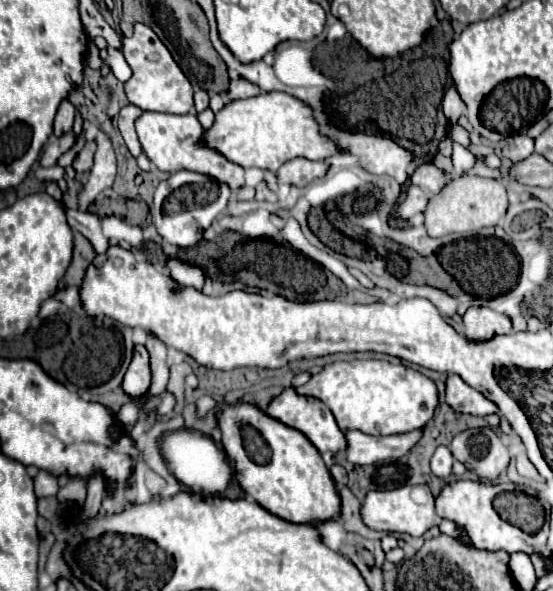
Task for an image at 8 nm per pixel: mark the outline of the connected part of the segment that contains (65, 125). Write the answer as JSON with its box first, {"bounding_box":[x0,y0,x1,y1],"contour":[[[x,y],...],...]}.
{"bounding_box":[54,99,74,135],"contour":[[[64,99],[58,107],[58,113],[56,113],[56,119],[54,119],[54,135],[62,135],[62,133],[68,133],[72,129],[72,123],[74,123],[74,105]]]}

